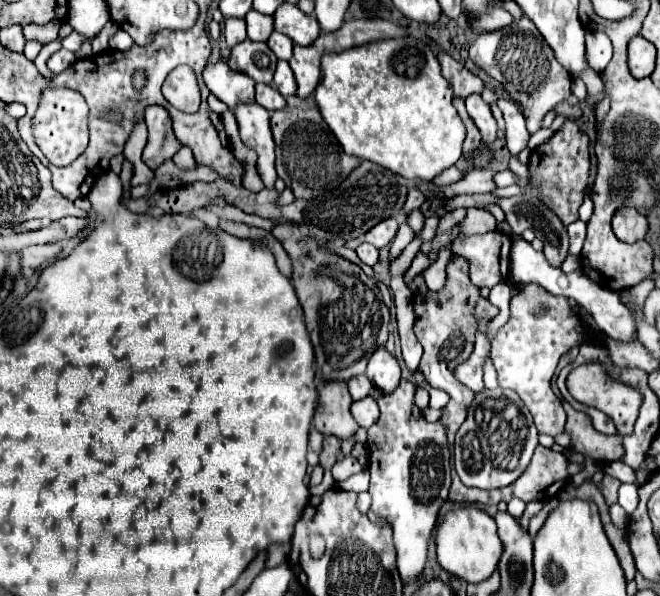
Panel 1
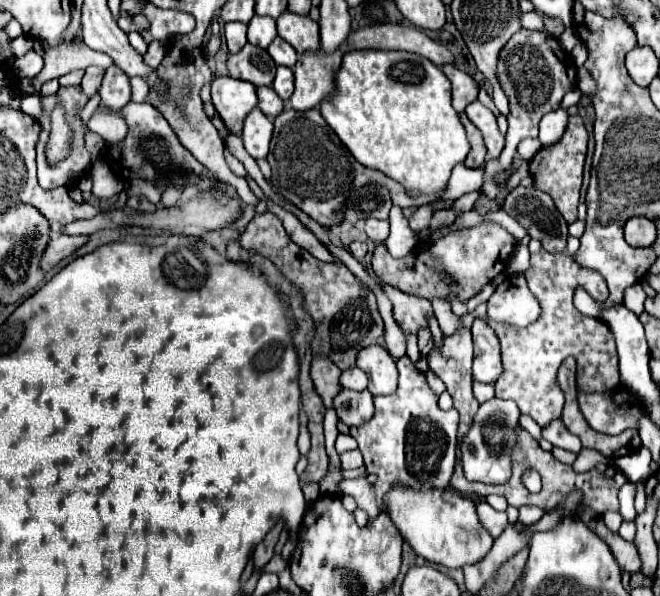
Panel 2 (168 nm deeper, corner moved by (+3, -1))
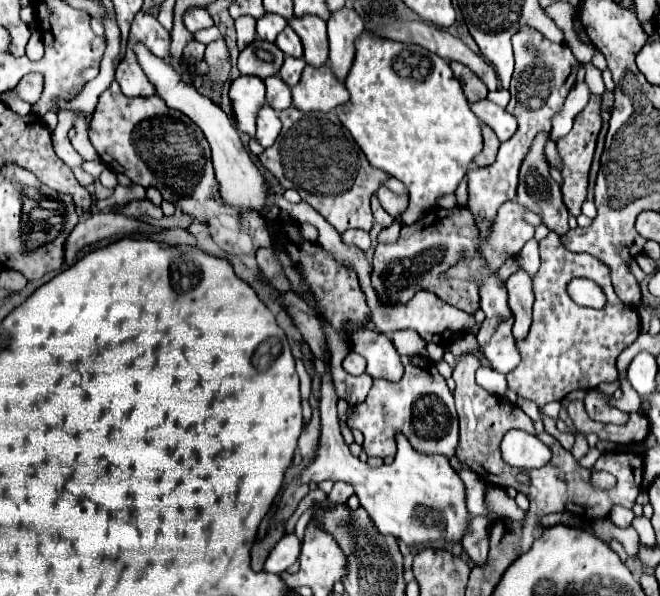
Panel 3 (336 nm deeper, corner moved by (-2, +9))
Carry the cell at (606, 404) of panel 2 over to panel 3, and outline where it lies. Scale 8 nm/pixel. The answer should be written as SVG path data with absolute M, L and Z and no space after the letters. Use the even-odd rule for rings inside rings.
M589 390L585 396L585 410L593 420L599 422L613 422L613 424L625 424L629 420L629 414L609 406L609 396L599 390Z

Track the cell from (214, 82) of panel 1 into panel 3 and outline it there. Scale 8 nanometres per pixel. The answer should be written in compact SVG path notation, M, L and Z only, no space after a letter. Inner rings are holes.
M239 76L231 82L229 98L233 104L237 130L255 136L255 116L265 104L265 84L257 76Z

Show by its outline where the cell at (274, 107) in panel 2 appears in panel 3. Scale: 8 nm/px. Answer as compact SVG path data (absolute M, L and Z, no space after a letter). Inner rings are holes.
M271 76L265 80L267 86L267 104L281 112L283 108L291 106L291 88L279 78L279 76Z

